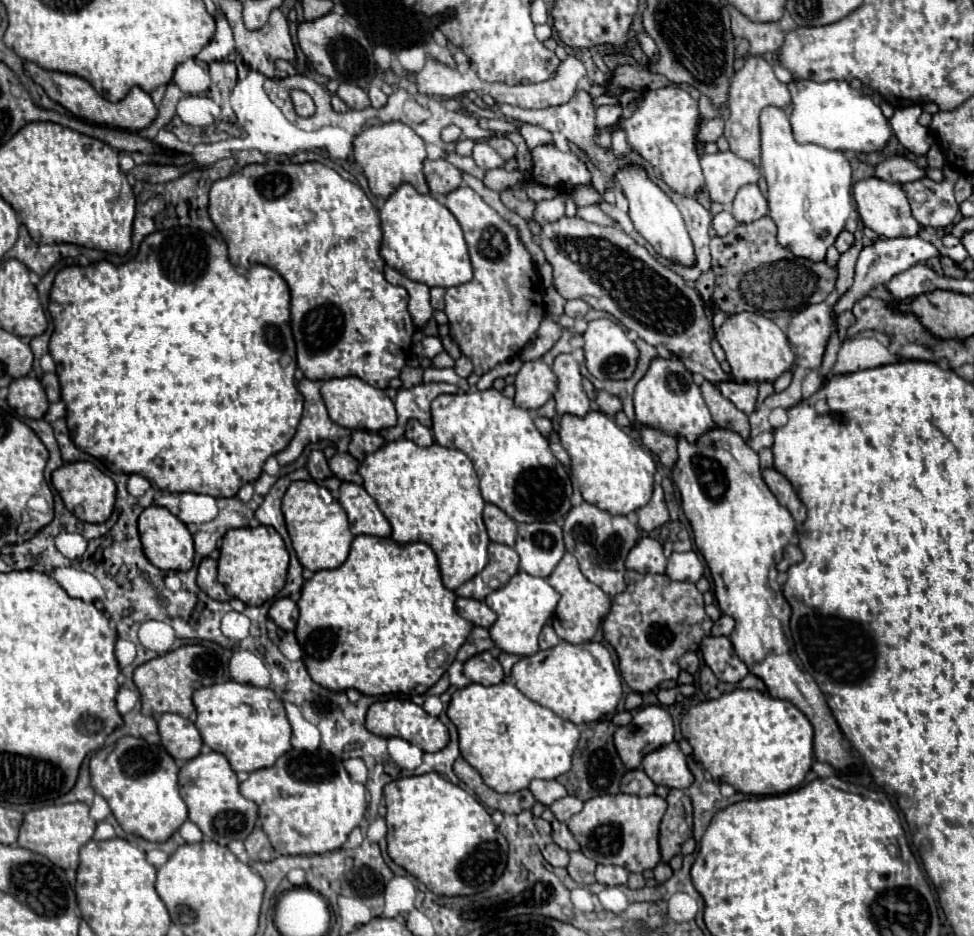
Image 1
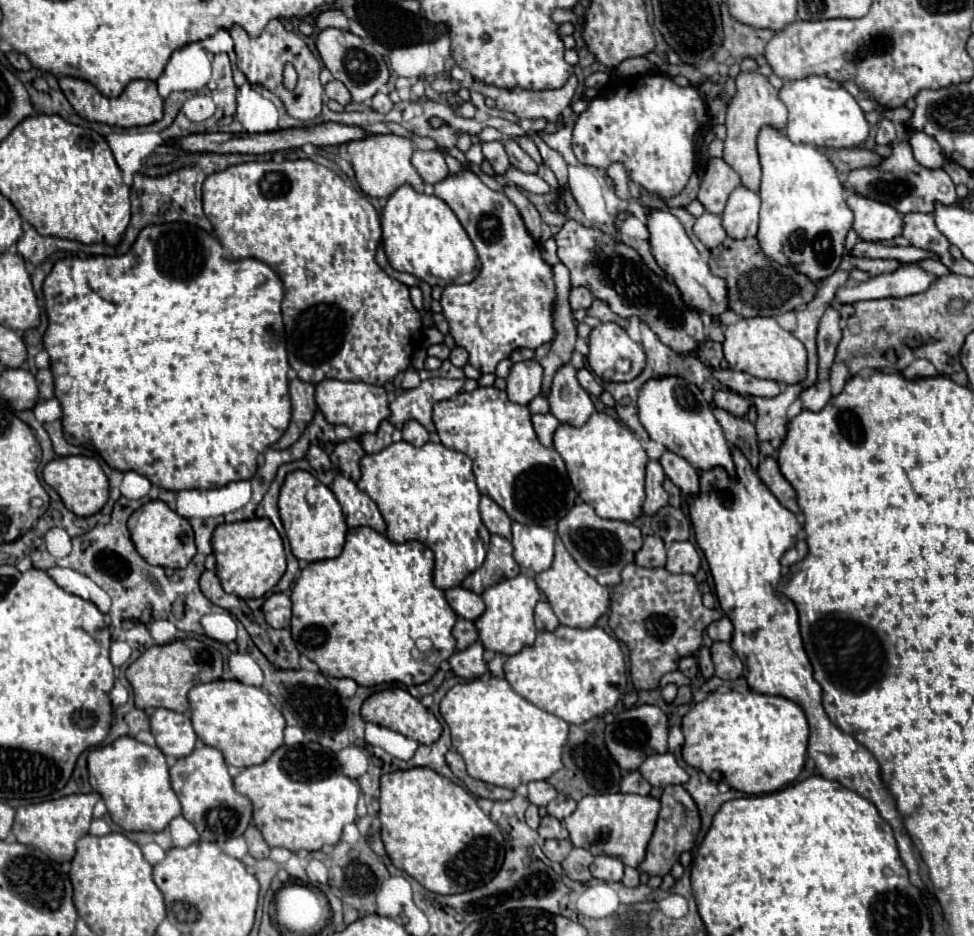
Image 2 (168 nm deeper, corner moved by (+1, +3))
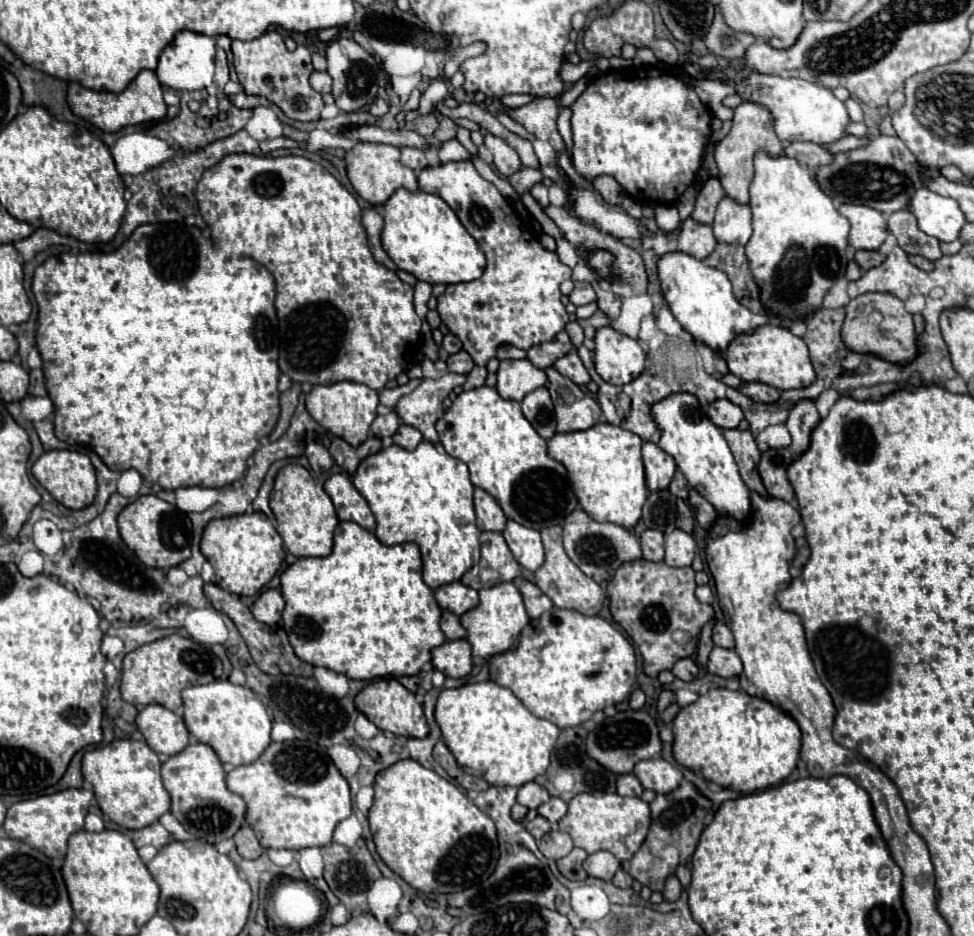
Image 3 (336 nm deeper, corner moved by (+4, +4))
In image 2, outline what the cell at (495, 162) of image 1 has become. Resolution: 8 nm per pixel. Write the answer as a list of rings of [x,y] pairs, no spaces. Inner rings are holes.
[[[499,141],[483,143],[483,155],[491,163],[491,167],[493,167],[495,173],[503,175],[507,171],[507,167],[511,165],[509,159],[507,159],[507,153],[505,153],[505,149],[503,149],[503,145]]]

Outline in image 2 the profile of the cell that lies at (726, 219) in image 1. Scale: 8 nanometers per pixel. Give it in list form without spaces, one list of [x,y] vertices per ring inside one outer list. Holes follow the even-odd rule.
[[[703,213],[701,217],[697,217],[693,231],[703,241],[703,245],[709,249],[721,245],[721,241],[725,241],[725,237],[727,237],[725,227],[721,225],[721,217],[713,215],[713,213]]]

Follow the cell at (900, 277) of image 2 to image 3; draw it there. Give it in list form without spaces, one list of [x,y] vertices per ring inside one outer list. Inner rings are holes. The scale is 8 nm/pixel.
[[[670,252],[658,262],[658,278],[664,292],[664,300],[680,322],[680,326],[692,334],[692,338],[716,354],[726,350],[726,346],[738,334],[752,334],[758,326],[772,322],[766,314],[754,314],[732,296],[730,280],[724,272],[706,266],[702,260],[696,260],[682,252]]]

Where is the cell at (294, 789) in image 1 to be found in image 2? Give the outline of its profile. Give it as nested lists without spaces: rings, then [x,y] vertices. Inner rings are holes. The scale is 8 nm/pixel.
[[[303,743],[297,747],[281,745],[265,763],[243,769],[235,779],[235,789],[253,803],[253,821],[261,829],[269,847],[285,847],[289,851],[319,851],[325,845],[335,845],[347,823],[355,823],[355,805],[359,799],[359,785],[341,773],[341,767],[327,749],[319,743]]]

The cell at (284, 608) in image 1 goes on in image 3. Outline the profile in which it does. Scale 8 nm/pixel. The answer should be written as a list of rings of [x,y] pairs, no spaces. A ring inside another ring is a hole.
[[[270,588],[270,590],[264,590],[258,600],[254,602],[252,606],[252,614],[258,622],[264,622],[268,626],[272,624],[280,624],[282,620],[282,610],[284,610],[284,598],[278,590]]]

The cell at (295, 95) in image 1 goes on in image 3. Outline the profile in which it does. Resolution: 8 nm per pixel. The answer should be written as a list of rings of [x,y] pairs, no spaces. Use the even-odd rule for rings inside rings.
[[[272,30],[250,42],[234,40],[232,52],[234,52],[234,68],[238,74],[238,82],[242,84],[246,94],[268,98],[290,120],[298,120],[298,122],[320,120],[324,102],[322,96],[308,84],[308,78],[314,72],[314,68],[310,60],[310,50],[306,46],[298,46],[294,52],[288,52],[284,38],[276,30]],[[266,76],[272,78],[272,84],[264,82]]]

